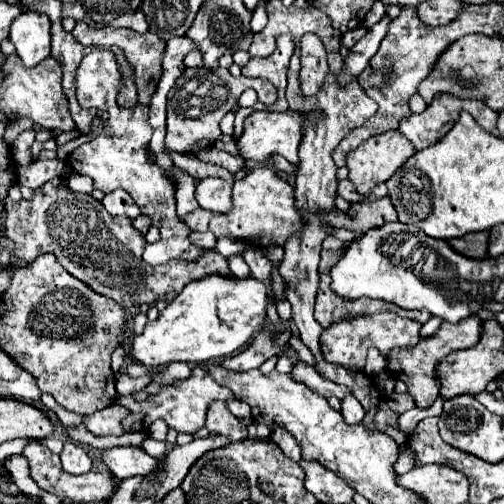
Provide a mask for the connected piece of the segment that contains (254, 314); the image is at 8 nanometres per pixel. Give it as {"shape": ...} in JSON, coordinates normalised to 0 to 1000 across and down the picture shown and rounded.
{"shape":[[[409,546],[409,554],[373,562],[361,581],[317,617],[313,637],[294,641],[286,661],[266,669],[262,708],[290,728],[321,728],[341,716],[405,720],[456,708],[524,649],[532,601],[552,601],[548,581],[500,546],[488,554]]]}

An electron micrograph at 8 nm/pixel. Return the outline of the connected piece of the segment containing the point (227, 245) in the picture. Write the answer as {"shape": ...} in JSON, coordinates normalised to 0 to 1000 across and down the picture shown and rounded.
{"shape":[[[433,474],[429,482],[429,494],[440,510],[456,510],[456,506],[468,506],[468,502],[480,502],[488,494],[488,478],[464,478],[464,474]]]}

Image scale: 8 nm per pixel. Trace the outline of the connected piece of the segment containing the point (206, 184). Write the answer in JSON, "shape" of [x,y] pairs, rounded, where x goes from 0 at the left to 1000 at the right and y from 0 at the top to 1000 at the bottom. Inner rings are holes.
{"shape":[[[401,355],[389,363],[389,399],[409,419],[448,423],[460,415],[460,371],[444,355]]]}

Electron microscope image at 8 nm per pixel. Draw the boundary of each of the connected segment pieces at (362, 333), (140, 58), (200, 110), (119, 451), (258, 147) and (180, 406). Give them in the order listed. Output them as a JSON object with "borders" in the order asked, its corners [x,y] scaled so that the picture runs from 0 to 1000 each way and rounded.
{"borders":[[[[742,621],[738,629],[706,629],[706,633],[690,633],[690,637],[675,637],[675,641],[659,641],[643,661],[639,661],[639,700],[655,720],[671,720],[679,724],[687,736],[702,736],[714,740],[722,736],[726,724],[726,704],[734,688],[746,688],[766,712],[774,704],[774,692],[790,688],[790,692],[813,692],[829,681],[829,653],[837,649],[837,641],[821,637],[821,633],[802,633],[786,621]]],[[[159,42],[151,46],[143,69],[151,73],[151,81],[159,81],[163,89],[179,89],[179,93],[242,93],[254,121],[266,129],[266,145],[270,145],[270,173],[274,173],[274,192],[282,208],[298,208],[298,196],[313,173],[313,161],[321,157],[321,109],[325,109],[325,93],[329,81],[313,77],[313,69],[306,65],[270,65],[262,58],[230,58],[230,54],[206,54],[206,58],[187,58],[175,46]]],[[[365,137],[361,153],[345,165],[333,188],[333,256],[329,256],[329,292],[337,300],[397,300],[429,284],[440,268],[437,236],[472,204],[484,177],[500,173],[516,185],[516,200],[524,208],[540,208],[548,200],[548,181],[536,161],[524,157],[492,157],[492,153],[460,153],[452,137]]],[[[226,887],[210,891],[202,899],[206,919],[214,931],[242,954],[270,942],[294,942],[298,935],[310,935],[310,927],[321,927],[317,911],[298,907],[278,887]]],[[[504,220],[496,232],[484,240],[484,264],[476,280],[468,284],[476,296],[476,308],[488,319],[528,319],[536,308],[552,304],[563,315],[571,315],[579,327],[591,327],[591,292],[603,272],[603,244],[639,236],[639,220],[619,220],[619,224],[587,224],[587,220]]],[[[385,728],[373,752],[353,756],[353,760],[329,768],[325,776],[294,788],[282,800],[270,800],[262,792],[262,784],[234,784],[230,796],[258,815],[258,823],[242,835],[250,855],[290,855],[302,843],[302,835],[321,827],[333,839],[333,847],[345,847],[349,855],[389,859],[393,851],[405,847],[409,815],[413,815],[417,800],[425,800],[425,796],[460,796],[460,792],[464,792],[464,780],[456,772],[448,772],[440,764],[429,764],[429,756],[417,748],[417,740],[405,736],[401,728]]]]}

